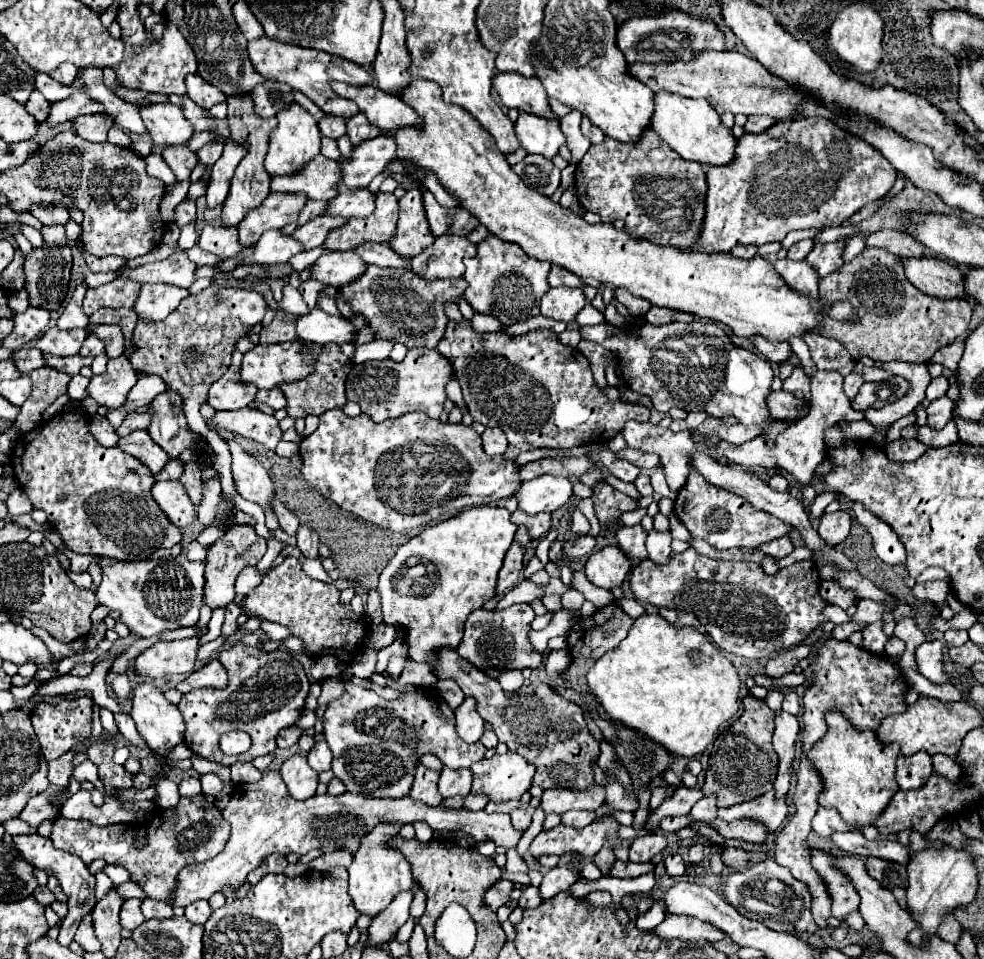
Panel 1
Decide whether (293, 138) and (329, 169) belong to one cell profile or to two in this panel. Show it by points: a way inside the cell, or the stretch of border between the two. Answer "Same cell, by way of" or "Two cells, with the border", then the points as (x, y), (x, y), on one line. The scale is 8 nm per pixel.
Two cells, with the border (270, 176), (276, 177), (277, 175), (297, 173), (299, 169), (303, 169), (303, 167), (307, 165), (308, 162), (311, 162), (316, 156), (321, 155)

